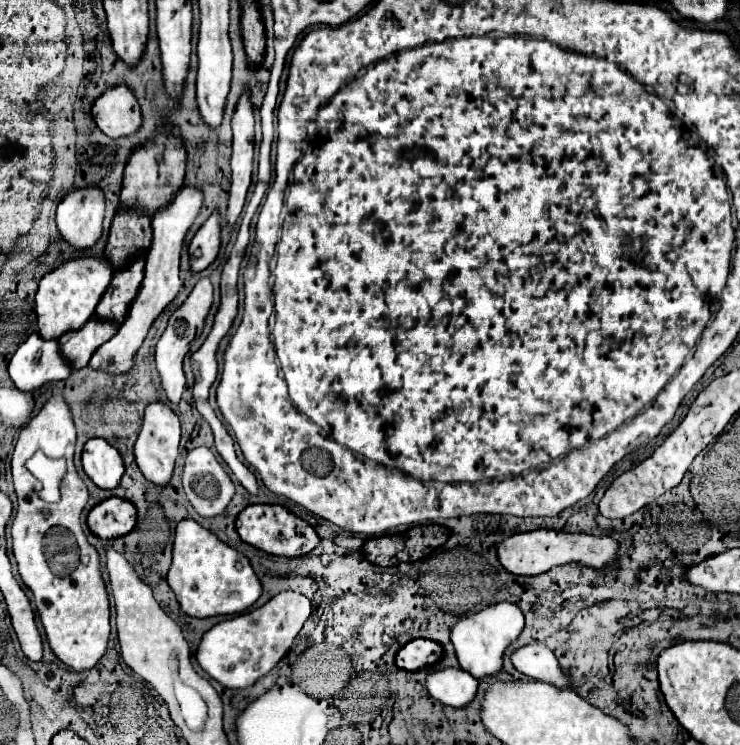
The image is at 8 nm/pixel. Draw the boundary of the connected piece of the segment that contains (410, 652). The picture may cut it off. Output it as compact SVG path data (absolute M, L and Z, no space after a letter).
M419 638L419 640L411 640L407 642L395 656L395 664L403 670L409 670L409 672L415 672L415 670L421 670L425 666L433 666L437 662L441 662L443 658L443 648L441 644L433 642L433 640L425 640L425 638Z

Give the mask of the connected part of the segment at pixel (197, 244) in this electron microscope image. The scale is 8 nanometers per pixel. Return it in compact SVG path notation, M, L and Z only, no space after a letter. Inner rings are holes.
M215 210L191 240L189 246L191 270L193 272L205 270L215 260L219 246L221 246L221 226L219 226L219 210Z

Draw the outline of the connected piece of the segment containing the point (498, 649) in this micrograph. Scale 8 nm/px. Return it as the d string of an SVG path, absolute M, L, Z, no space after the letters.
M499 602L465 620L459 620L451 630L451 642L455 646L461 668L473 674L475 678L485 678L495 676L503 670L503 654L511 646L511 642L517 640L521 630L523 630L521 610L511 602Z

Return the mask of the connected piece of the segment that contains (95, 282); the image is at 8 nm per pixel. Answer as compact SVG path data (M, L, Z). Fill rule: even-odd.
M77 252L75 258L63 262L53 272L47 272L39 282L35 296L35 312L41 338L51 340L59 338L67 330L81 328L93 316L93 310L101 300L101 294L107 290L111 276L113 266L105 256L91 256L85 252Z

